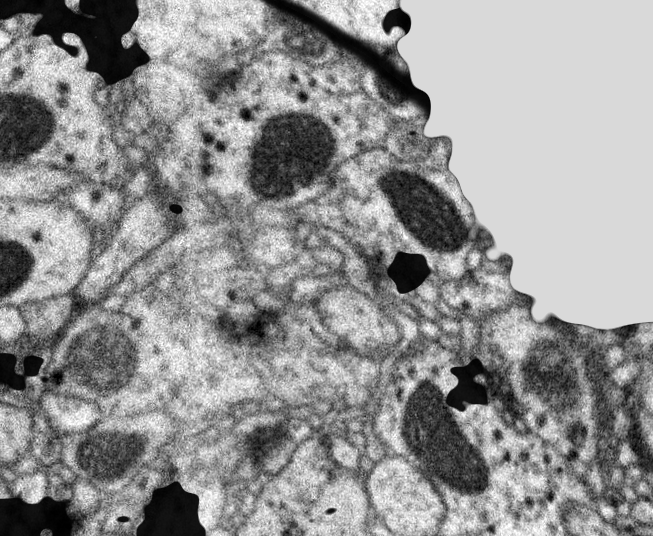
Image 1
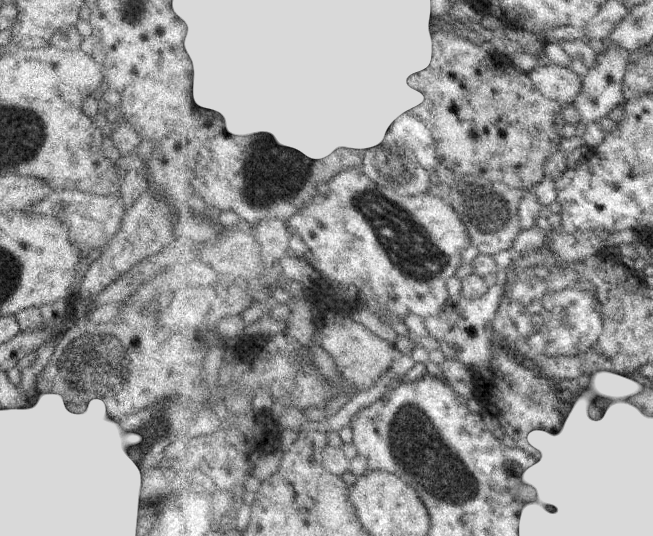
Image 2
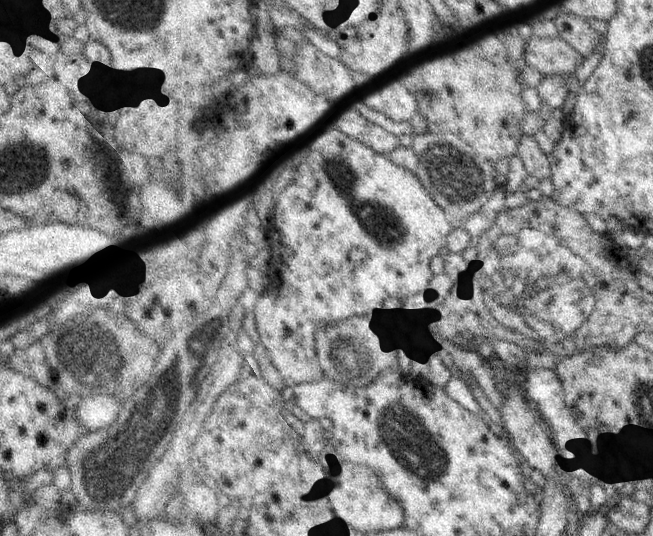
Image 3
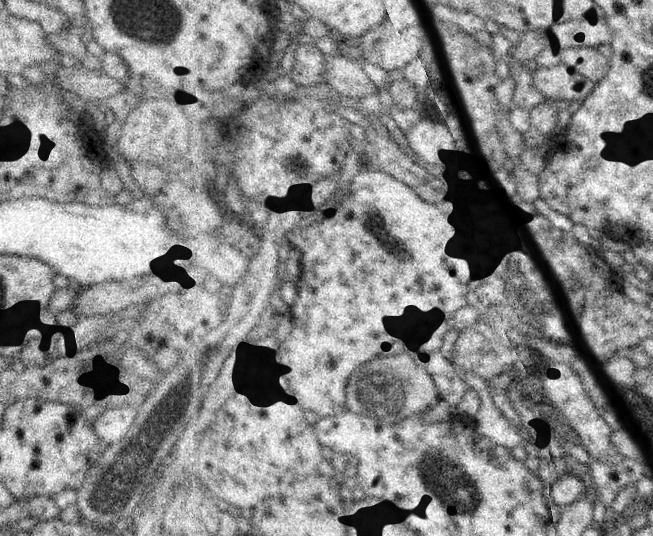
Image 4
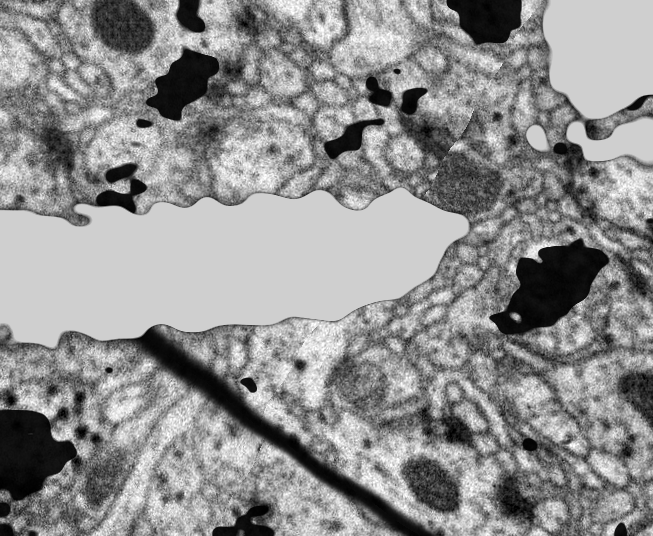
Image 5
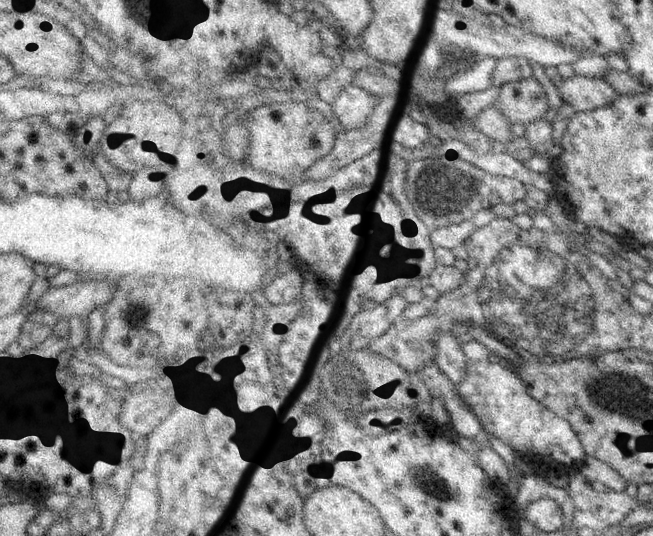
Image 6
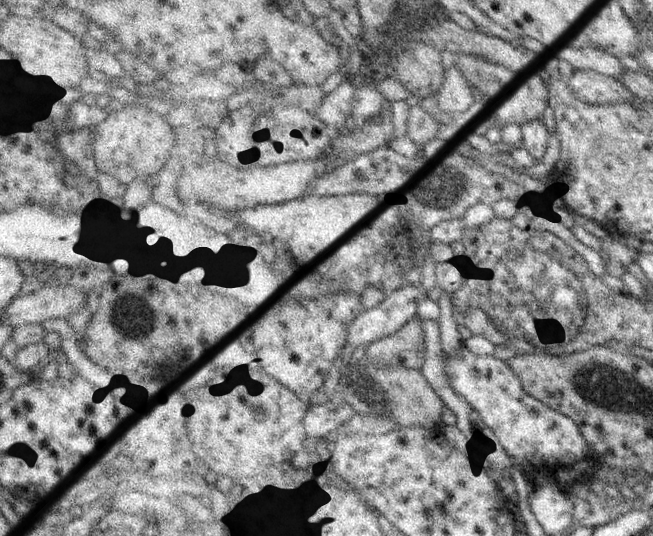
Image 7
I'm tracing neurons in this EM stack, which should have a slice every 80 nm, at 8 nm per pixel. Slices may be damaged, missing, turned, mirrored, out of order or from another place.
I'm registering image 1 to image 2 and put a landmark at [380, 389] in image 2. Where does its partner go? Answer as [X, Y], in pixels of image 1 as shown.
[392, 373]

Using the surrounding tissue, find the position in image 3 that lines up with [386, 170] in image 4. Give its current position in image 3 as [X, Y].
[349, 127]

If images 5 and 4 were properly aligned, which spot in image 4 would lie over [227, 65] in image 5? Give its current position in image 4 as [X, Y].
[255, 54]

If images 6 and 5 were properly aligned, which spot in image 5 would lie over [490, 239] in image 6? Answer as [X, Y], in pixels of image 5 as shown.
[507, 234]

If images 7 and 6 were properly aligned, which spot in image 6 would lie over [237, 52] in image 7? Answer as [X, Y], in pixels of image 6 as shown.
[238, 49]

